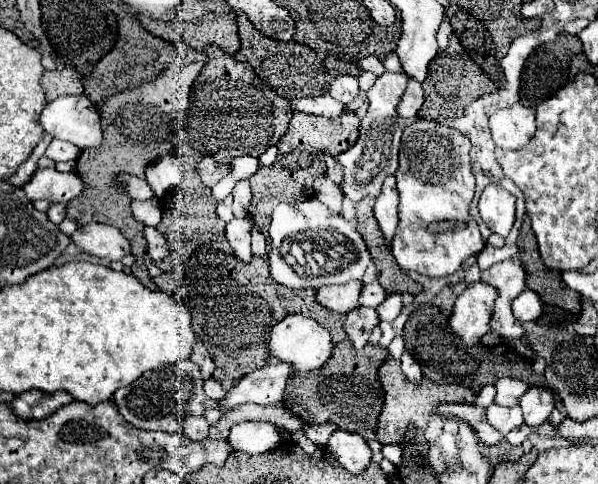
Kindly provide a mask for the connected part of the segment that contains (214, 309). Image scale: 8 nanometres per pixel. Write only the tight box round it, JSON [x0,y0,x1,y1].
[173,236,347,390]

